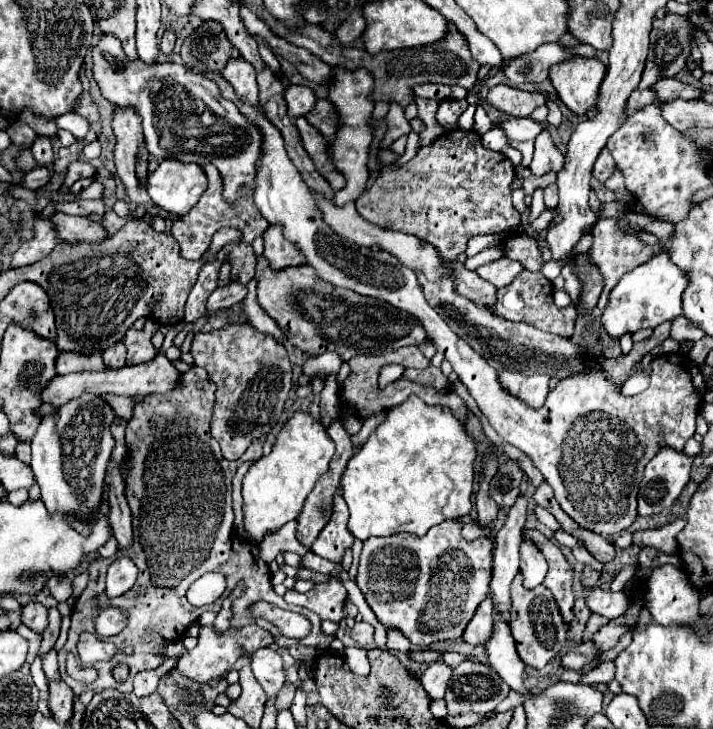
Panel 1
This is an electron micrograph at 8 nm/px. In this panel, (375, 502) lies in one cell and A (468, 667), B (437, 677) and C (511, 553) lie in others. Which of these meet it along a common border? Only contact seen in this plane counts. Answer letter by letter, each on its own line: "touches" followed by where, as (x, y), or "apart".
A: apart
B: apart
C: apart

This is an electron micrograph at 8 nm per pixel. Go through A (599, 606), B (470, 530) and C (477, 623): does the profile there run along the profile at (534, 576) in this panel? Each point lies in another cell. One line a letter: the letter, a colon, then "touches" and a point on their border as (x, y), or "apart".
A: apart
B: apart
C: apart

